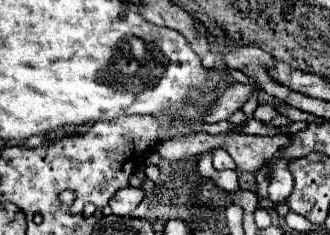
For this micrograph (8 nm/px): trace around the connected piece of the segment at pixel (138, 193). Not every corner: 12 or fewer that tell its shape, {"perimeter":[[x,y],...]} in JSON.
{"perimeter":[[142,187],[120,189],[110,199],[116,215],[130,215],[144,199]]}

